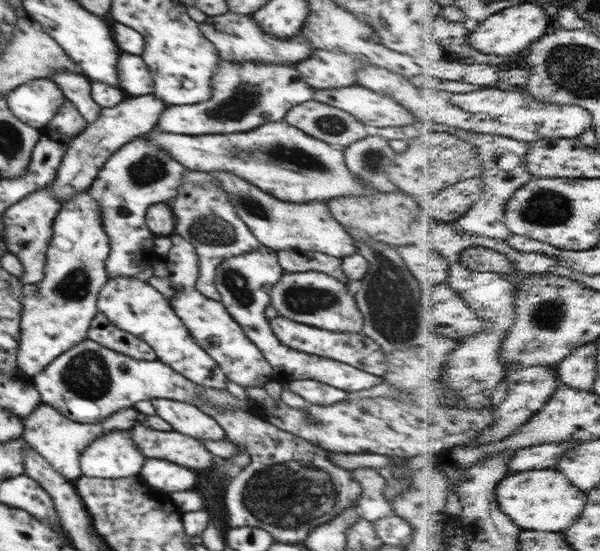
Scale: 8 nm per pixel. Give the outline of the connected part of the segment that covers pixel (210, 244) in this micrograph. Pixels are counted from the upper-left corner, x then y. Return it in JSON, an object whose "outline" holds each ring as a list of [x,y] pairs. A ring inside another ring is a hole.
{"outline":[[[199,170],[185,172],[185,178],[177,191],[177,197],[167,202],[174,214],[175,233],[188,240],[195,247],[198,256],[199,276],[196,278],[196,289],[211,300],[220,301],[221,297],[214,288],[217,267],[224,260],[251,252],[263,247],[249,227],[236,215],[233,206],[229,204],[229,193],[224,191],[221,183],[213,175]]]}

